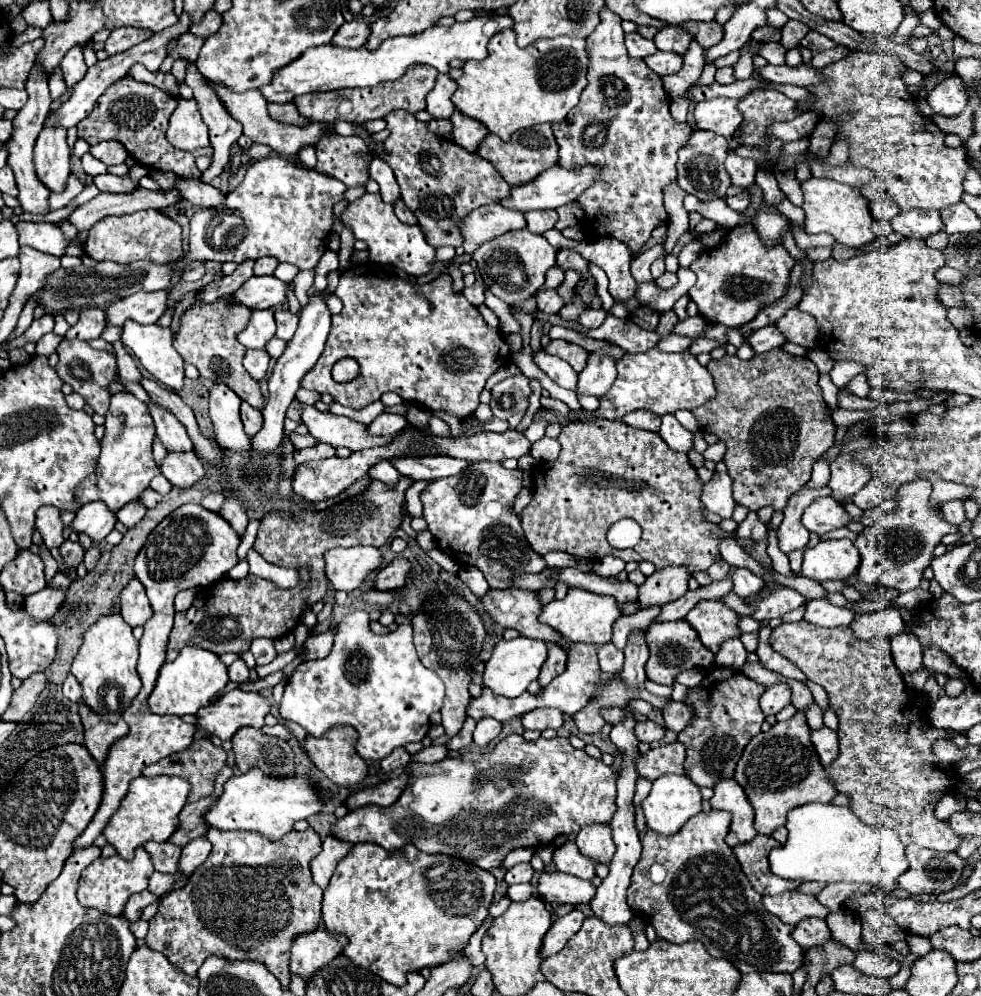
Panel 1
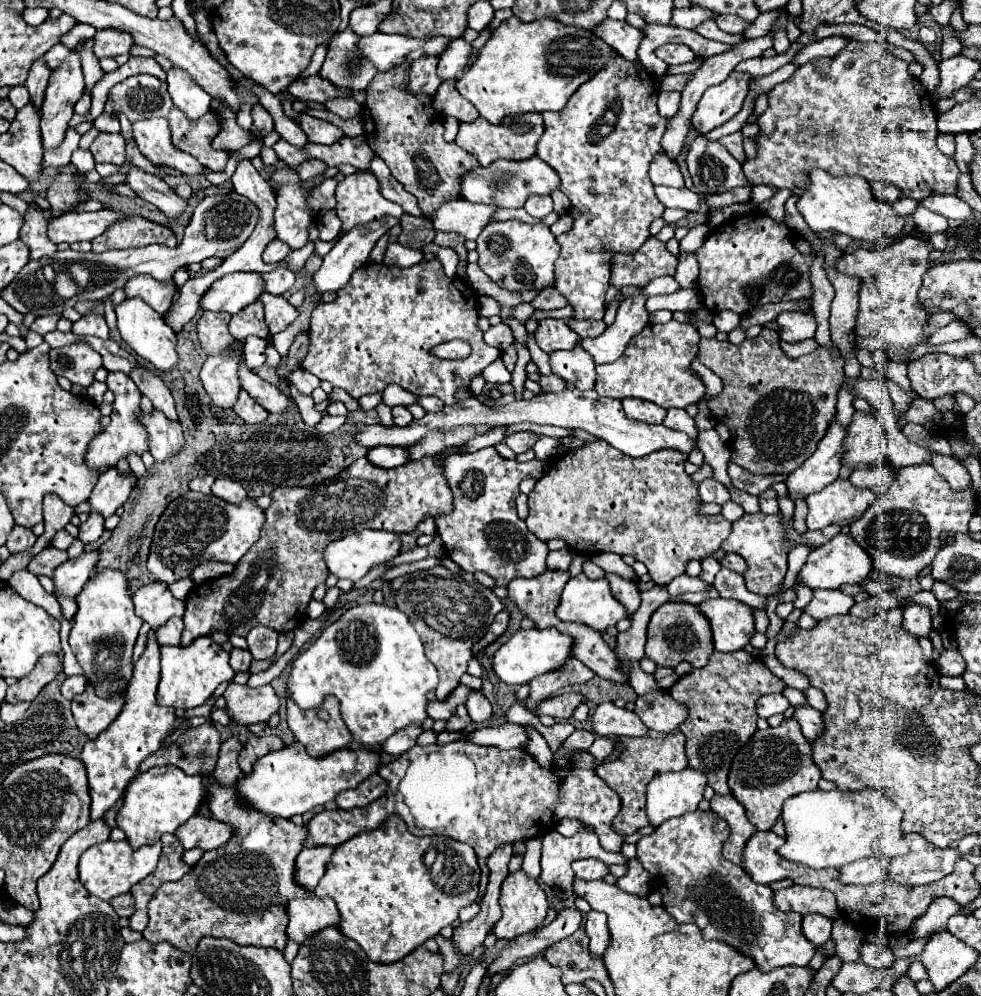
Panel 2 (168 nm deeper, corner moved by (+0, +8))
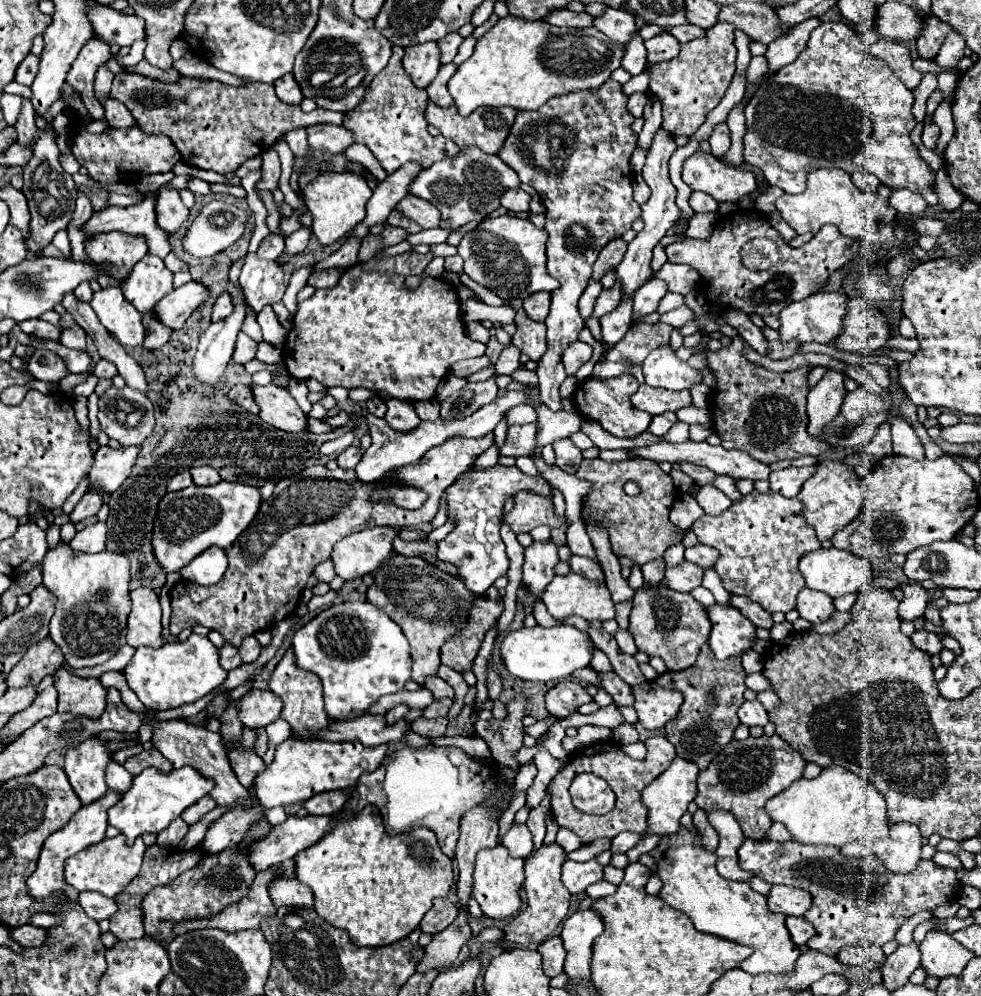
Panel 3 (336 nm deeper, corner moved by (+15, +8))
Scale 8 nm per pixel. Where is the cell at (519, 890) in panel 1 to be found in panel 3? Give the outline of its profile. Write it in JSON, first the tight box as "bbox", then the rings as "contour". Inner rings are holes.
{"bbox":[502,823,532,857],"contour":[[[512,823],[502,837],[502,845],[514,853],[514,857],[526,857],[532,851],[532,835],[524,823]]]}

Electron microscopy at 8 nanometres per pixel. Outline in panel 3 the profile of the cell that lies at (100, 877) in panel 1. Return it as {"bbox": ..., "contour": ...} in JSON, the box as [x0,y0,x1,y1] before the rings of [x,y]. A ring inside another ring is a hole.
{"bbox":[64,835,146,897],"contour":[[[124,835],[104,839],[98,845],[92,845],[76,853],[74,857],[70,857],[64,865],[64,879],[78,891],[98,891],[106,897],[116,897],[138,875],[144,851],[146,851],[146,845],[142,837],[138,837],[132,845],[126,843]]]}

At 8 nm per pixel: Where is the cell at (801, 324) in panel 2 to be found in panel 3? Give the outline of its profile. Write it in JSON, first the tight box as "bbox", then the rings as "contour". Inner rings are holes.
{"bbox":[780,289,848,343],"contour":[[[838,289],[838,291],[822,291],[816,293],[812,297],[806,297],[802,301],[796,301],[788,307],[784,307],[780,311],[780,335],[784,337],[784,341],[790,339],[800,339],[800,341],[816,341],[816,343],[834,343],[836,337],[842,333],[844,329],[844,315],[846,315],[846,303],[848,303],[848,295]]]}

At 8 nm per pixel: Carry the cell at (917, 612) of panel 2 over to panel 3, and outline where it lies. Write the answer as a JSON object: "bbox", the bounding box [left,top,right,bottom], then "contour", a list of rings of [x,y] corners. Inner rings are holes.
{"bbox":[898,581,928,621],"contour":[[[916,581],[902,583],[900,589],[904,591],[904,601],[898,607],[900,619],[902,621],[914,621],[920,615],[924,615],[924,609],[926,609],[926,603],[928,603],[926,589],[920,583],[916,583]]]}

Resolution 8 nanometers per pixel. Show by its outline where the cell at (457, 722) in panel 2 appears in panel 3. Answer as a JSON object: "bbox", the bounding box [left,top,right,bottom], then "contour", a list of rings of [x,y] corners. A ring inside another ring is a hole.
{"bbox":[424,699,452,719],"contour":[[[438,699],[438,701],[434,701],[434,705],[424,709],[424,717],[428,717],[428,719],[432,719],[432,717],[446,717],[450,705],[452,705],[452,699]]]}

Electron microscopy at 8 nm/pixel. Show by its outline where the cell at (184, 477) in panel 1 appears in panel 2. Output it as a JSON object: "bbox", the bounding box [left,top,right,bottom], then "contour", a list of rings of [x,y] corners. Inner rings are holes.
{"bbox":[141,411,185,463],"contour":[[[153,411],[153,415],[141,413],[141,417],[149,433],[149,451],[157,463],[175,457],[183,449],[185,437],[179,423],[167,421],[167,417],[163,417],[159,411]]]}

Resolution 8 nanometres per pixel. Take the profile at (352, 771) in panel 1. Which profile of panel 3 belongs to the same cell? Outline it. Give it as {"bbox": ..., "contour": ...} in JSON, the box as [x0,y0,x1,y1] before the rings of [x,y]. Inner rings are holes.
{"bbox":[270,647,328,737],"contour":[[[290,647],[286,651],[286,655],[282,657],[282,661],[276,665],[272,679],[270,679],[270,689],[282,697],[284,701],[284,709],[282,709],[282,719],[286,719],[292,727],[292,733],[296,737],[308,737],[318,733],[320,727],[328,725],[328,715],[324,711],[324,697],[322,697],[322,683],[320,677],[316,677],[310,671],[304,671],[296,665],[296,657],[294,657],[294,649]]]}

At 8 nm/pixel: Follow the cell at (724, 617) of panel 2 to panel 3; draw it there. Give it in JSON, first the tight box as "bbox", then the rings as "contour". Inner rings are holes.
{"bbox":[708,605,756,659],"contour":[[[712,605],[708,607],[708,617],[712,621],[710,649],[718,659],[742,657],[756,641],[756,627],[734,607]]]}

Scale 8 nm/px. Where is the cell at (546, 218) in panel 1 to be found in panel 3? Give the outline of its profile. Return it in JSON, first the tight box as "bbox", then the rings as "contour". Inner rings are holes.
{"bbox":[500,187,530,213],"contour":[[[520,187],[508,189],[502,197],[500,197],[500,205],[506,207],[510,213],[518,213],[518,211],[530,211],[528,207],[530,203],[530,195],[526,191],[522,191]]]}

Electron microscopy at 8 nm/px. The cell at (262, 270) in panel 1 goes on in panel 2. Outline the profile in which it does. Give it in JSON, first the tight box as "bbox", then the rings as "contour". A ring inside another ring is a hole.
{"bbox":[263,239,291,263],"contour":[[[273,239],[263,252],[263,261],[265,261],[265,263],[279,263],[279,261],[283,261],[289,253],[291,253],[291,249],[287,249],[287,245],[283,245],[283,241]]]}

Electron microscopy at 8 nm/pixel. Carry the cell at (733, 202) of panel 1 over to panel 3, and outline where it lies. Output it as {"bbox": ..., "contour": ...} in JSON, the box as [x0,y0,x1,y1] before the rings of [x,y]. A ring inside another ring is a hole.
{"bbox":[690,193,718,213],"contour":[[[692,193],[690,195],[690,207],[694,209],[694,213],[714,213],[718,209],[716,201],[712,201],[704,193]]]}

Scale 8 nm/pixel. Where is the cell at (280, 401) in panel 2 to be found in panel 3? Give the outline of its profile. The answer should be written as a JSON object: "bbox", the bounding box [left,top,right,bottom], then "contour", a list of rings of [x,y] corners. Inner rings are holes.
{"bbox":[252,385,308,433],"contour":[[[252,385],[256,403],[260,405],[260,417],[286,433],[306,433],[308,431],[308,417],[296,403],[296,399],[284,387],[276,385]]]}

